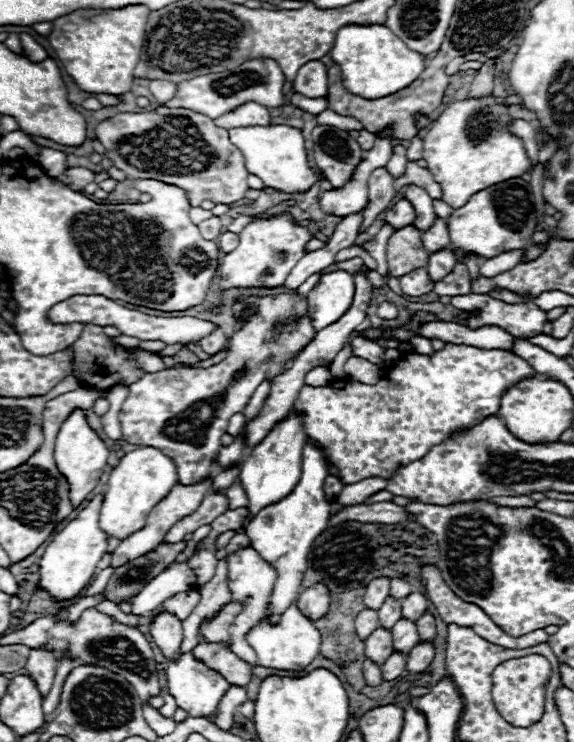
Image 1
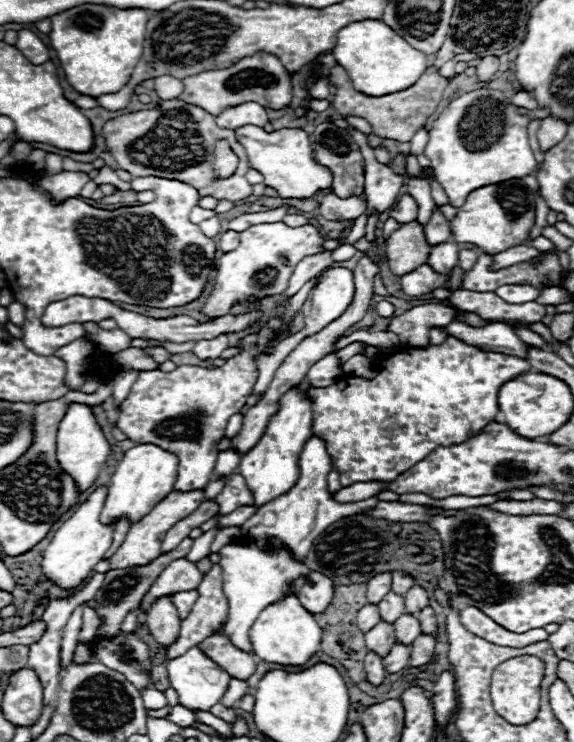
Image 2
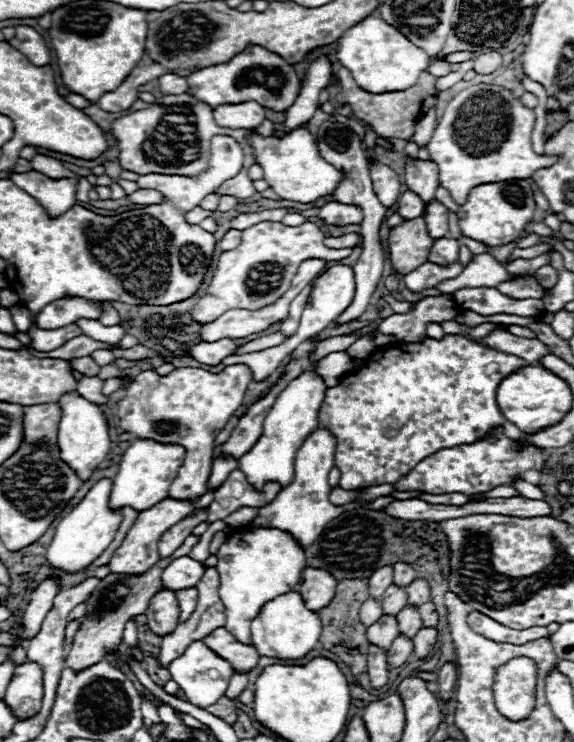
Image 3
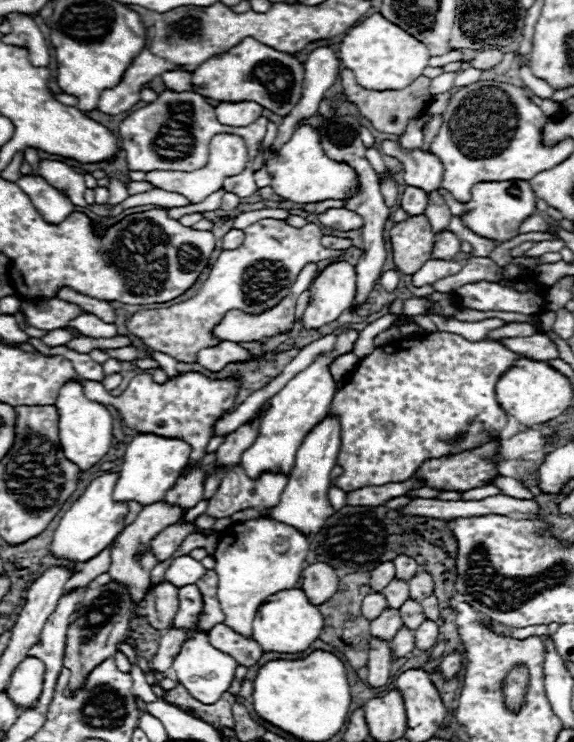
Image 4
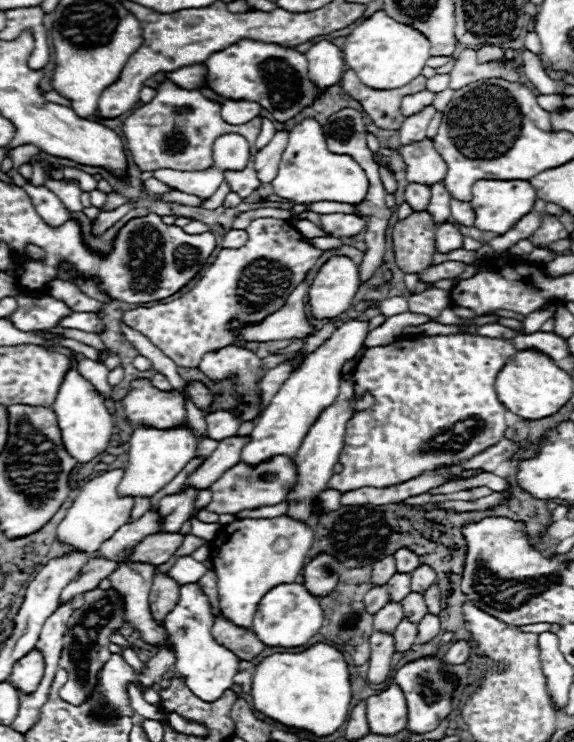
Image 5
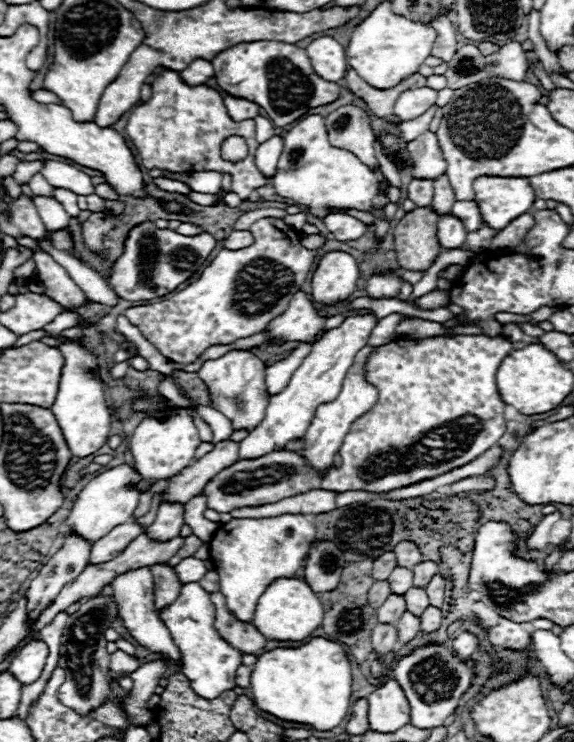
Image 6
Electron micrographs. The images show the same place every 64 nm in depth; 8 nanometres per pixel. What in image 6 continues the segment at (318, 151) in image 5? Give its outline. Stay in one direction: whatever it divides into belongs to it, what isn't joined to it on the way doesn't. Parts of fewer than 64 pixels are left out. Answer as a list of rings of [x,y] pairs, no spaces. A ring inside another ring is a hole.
[[[318,114],[306,116],[286,134],[284,150],[276,164],[272,184],[276,194],[294,200],[318,220],[324,220],[332,212],[332,208],[372,212],[388,204],[388,180],[384,178],[384,174],[380,170],[374,172],[364,166],[352,152],[332,146],[328,142],[324,118]]]

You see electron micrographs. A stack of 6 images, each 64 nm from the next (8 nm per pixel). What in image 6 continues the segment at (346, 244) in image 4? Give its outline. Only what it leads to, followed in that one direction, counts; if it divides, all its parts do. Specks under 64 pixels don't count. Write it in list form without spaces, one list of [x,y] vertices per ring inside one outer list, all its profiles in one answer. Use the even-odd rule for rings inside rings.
[[[300,232],[300,244],[304,246],[304,248],[310,248],[310,250],[316,250],[316,248],[320,248],[322,246],[322,236],[318,236],[318,234],[302,234]]]

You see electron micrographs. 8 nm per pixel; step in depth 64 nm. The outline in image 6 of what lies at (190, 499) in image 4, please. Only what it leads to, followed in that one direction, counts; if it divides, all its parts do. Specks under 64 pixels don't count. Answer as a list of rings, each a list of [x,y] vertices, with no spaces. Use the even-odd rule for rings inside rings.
[[[160,504],[158,516],[156,516],[154,524],[146,530],[146,536],[156,542],[166,542],[168,538],[176,538],[180,534],[182,526],[184,526],[184,506],[182,504]]]

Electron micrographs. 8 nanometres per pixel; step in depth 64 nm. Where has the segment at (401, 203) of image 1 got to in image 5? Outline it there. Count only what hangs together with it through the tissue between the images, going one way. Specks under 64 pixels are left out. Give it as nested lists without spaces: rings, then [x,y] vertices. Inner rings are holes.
[[[408,184],[406,186],[406,192],[404,192],[404,200],[412,206],[414,212],[420,212],[420,210],[426,210],[428,208],[428,202],[430,202],[430,186],[424,186],[424,184]]]

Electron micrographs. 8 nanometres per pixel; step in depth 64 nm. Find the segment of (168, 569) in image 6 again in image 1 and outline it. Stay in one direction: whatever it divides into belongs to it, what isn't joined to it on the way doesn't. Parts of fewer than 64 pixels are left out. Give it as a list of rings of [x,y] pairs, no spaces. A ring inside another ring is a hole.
[[[162,612],[158,616],[152,616],[150,622],[150,634],[162,654],[168,660],[180,658],[180,642],[182,642],[182,624],[172,612]]]

